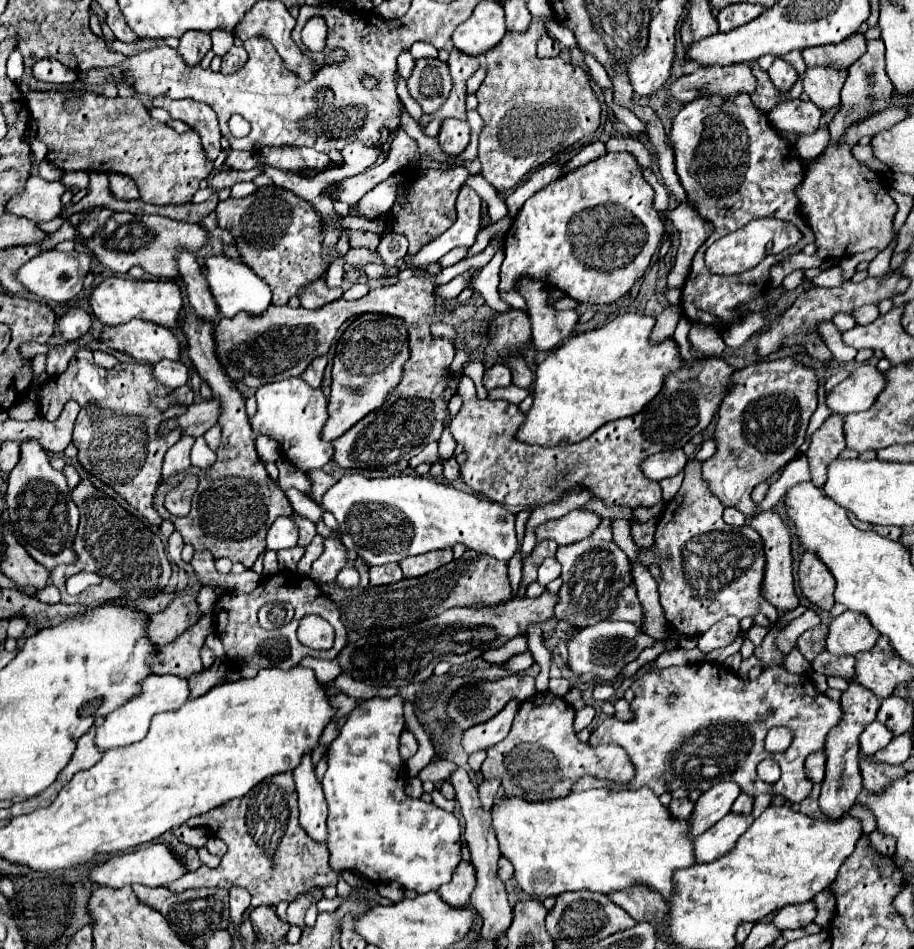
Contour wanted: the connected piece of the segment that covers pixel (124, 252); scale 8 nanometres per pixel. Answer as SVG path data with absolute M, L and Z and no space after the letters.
M112 214L104 230L92 240L84 240L86 250L92 252L104 266L116 274L126 274L132 266L142 266L144 272L156 278L178 278L178 252L188 250L196 254L208 242L208 232L202 224L178 222L164 216L136 216L136 214Z

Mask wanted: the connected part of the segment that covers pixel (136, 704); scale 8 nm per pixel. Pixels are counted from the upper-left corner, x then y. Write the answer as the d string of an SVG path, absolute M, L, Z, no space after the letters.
M152 674L142 682L142 694L140 696L128 700L124 706L110 712L106 716L106 720L104 720L104 724L100 728L96 728L96 746L102 752L106 752L110 748L118 748L118 746L138 742L138 740L142 740L146 736L154 714L176 712L176 708L182 708L182 704L186 704L188 700L190 700L190 686L188 686L186 678Z

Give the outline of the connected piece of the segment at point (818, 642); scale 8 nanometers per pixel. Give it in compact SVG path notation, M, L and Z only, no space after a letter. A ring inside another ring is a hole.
M820 624L810 630L806 630L800 636L800 652L812 662L820 652L826 650L826 636L828 636L828 626Z

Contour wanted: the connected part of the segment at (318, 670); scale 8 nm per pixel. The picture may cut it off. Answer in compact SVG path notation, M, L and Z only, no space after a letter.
M304 658L299 664L312 668L314 674L316 674L316 678L322 680L322 682L332 682L332 680L342 672L340 666L338 666L334 660L314 660L314 658Z

